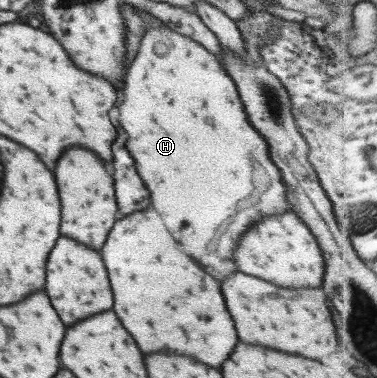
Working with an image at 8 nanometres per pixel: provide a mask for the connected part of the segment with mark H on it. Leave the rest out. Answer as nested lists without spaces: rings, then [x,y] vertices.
[[[165,24],[145,30],[134,59],[125,71],[117,124],[127,134],[125,146],[137,176],[149,192],[149,206],[159,214],[175,244],[181,246],[179,250],[195,258],[220,284],[225,276],[238,271],[233,250],[243,230],[259,222],[259,218],[287,212],[289,205],[279,169],[269,158],[267,142],[247,119],[235,83],[213,54],[180,35]]]

